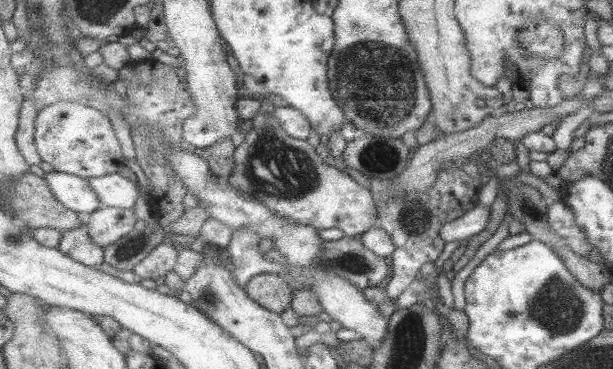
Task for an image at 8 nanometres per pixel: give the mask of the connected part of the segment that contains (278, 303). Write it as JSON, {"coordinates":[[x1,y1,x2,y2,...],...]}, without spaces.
{"coordinates":[[263,273,251,279,246,291,261,306,280,314,292,308,294,300,295,291,287,282,281,275]]}

